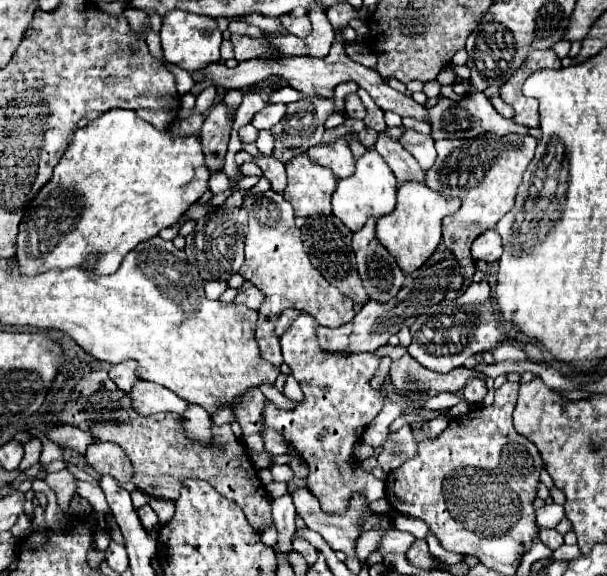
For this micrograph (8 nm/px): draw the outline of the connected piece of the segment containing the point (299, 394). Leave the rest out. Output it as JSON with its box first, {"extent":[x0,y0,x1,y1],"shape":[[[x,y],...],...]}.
{"extent":[283,374,304,402],"shape":[[[292,374],[287,375],[283,394],[287,398],[293,398],[293,400],[297,402],[304,400],[304,394],[299,386],[299,382],[295,380],[295,377]]]}

